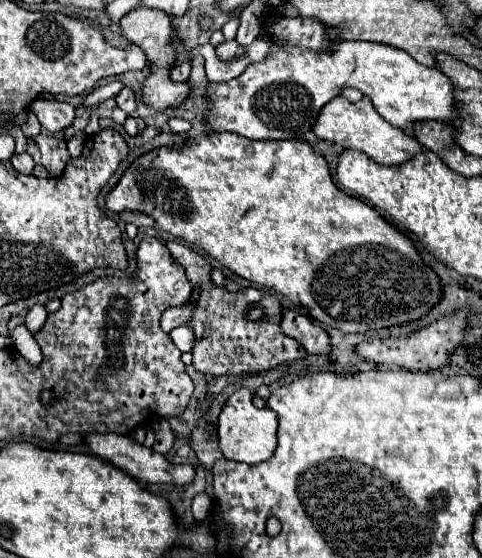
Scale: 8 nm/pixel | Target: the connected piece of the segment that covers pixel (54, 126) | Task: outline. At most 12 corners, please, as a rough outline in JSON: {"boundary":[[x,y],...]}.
{"boundary":[[34,100],[30,112],[48,132],[74,120],[72,104]]}

